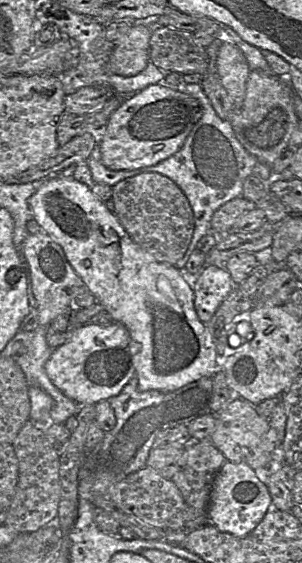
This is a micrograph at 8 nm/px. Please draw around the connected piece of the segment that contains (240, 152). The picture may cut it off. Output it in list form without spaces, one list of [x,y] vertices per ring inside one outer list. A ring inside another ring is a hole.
[[[175,72],[166,73],[163,83],[177,84],[178,91],[196,98],[203,108],[202,117],[175,154],[156,165],[140,168],[140,172],[143,173],[167,176],[188,199],[194,215],[194,232],[183,258],[189,258],[198,241],[212,232],[211,219],[214,212],[226,202],[242,196],[243,181],[253,174],[258,159],[238,141],[229,121],[222,120],[217,115],[200,84],[187,84],[183,81],[183,75]]]

